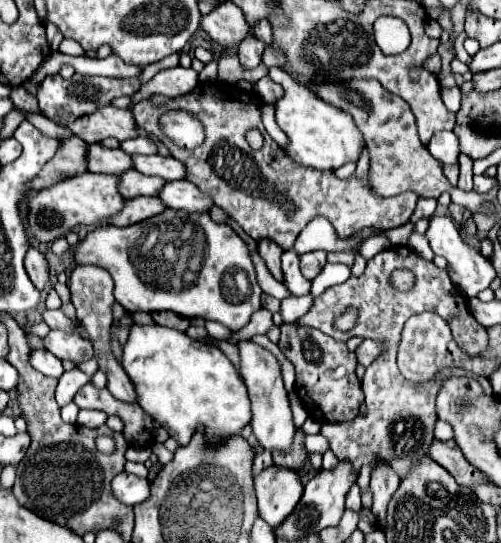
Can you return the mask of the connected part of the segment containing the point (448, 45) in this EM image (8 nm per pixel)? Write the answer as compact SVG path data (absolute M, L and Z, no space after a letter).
M451 41L440 44L438 47L438 53L442 59L442 74L448 74L450 72L450 62L452 62L452 58L455 58L455 50L453 48Z

